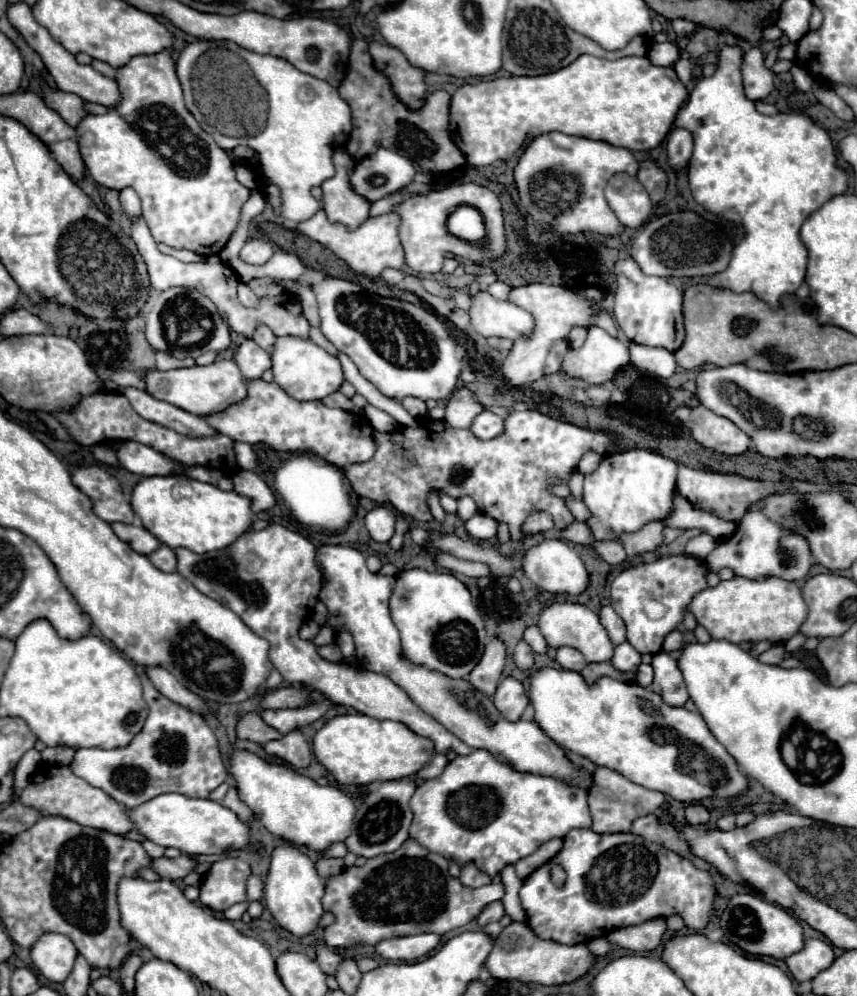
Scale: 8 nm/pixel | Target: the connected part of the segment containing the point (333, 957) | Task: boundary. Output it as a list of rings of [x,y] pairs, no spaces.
[[[314,943],[314,949],[316,949],[316,963],[322,967],[322,971],[334,975],[342,957],[334,949],[326,947],[324,943]]]

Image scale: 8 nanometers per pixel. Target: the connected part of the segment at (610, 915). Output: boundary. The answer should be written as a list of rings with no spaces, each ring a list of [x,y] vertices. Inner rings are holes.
[[[572,829],[564,837],[562,851],[524,879],[520,903],[528,915],[530,929],[538,937],[576,945],[602,937],[612,929],[676,913],[684,917],[690,929],[700,931],[712,915],[714,895],[708,871],[694,867],[688,859],[658,843],[650,843],[634,833],[600,835],[592,829]],[[552,865],[560,865],[566,871],[564,887],[556,887],[550,881]]]

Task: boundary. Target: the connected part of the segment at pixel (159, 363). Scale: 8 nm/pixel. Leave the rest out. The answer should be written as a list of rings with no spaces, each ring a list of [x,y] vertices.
[[[156,353],[156,369],[158,371],[170,371],[170,369],[174,369],[174,361],[180,361],[180,359],[172,357],[170,353]]]

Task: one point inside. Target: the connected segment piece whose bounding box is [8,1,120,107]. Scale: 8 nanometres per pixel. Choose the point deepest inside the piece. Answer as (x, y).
(70, 76)

